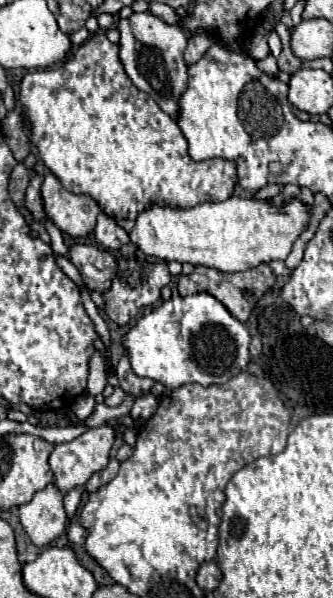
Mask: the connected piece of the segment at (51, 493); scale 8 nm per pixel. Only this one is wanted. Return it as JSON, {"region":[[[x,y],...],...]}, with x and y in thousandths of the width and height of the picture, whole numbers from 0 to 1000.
{"region":[[[162,808],[102,824],[96,838],[54,848],[60,875],[108,915],[138,915],[174,901],[198,881],[186,828]]]}

